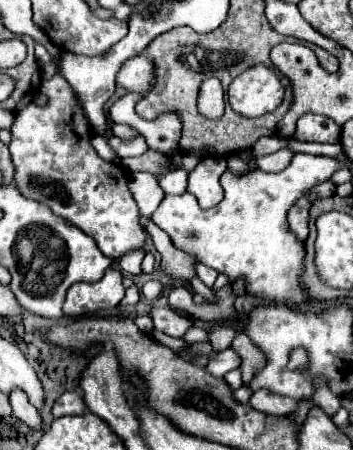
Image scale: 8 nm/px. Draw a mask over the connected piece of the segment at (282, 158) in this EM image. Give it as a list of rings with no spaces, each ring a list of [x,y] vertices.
[[[278,150],[278,152],[272,152],[268,156],[256,158],[258,160],[256,164],[264,172],[282,172],[290,164],[292,156],[294,156],[294,152],[282,152],[282,150]]]

